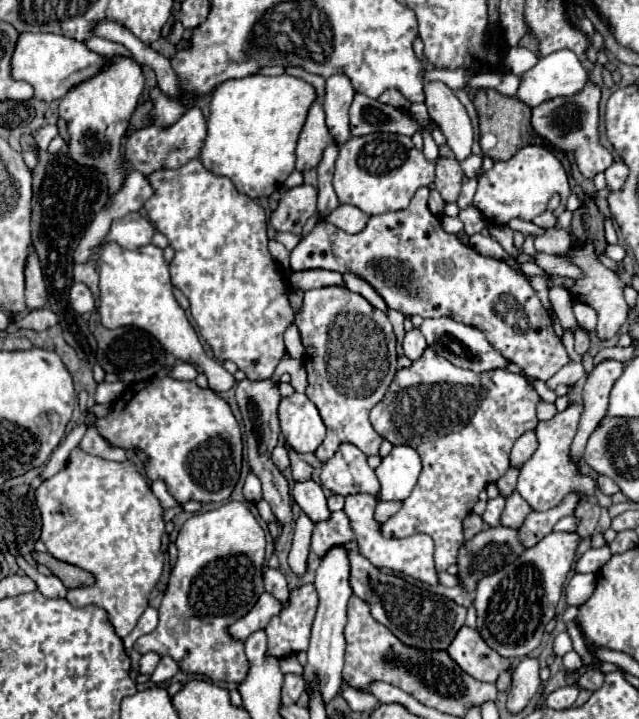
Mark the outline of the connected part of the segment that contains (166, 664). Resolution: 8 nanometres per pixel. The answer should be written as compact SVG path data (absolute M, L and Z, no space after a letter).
M161 657L161 663L159 663L157 669L151 673L151 681L157 683L157 685L167 683L177 671L179 671L179 665L177 665L171 657Z

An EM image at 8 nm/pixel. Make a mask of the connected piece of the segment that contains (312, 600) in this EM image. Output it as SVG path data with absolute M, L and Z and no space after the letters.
M301 585L293 589L289 607L273 617L265 627L269 637L269 653L281 659L289 653L305 651L305 645L309 645L315 609L317 591L313 585Z

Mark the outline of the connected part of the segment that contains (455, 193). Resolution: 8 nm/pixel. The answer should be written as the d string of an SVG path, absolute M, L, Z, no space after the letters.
M441 159L435 169L435 189L441 193L441 197L447 203L457 201L461 193L461 179L463 179L463 169L455 159Z

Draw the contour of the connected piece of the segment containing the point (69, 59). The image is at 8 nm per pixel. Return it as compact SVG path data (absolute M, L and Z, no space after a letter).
M21 33L11 59L13 79L23 79L31 83L35 89L35 97L43 101L65 97L79 83L89 81L91 77L101 73L101 69L107 65L109 59L91 51L85 43L55 33Z

